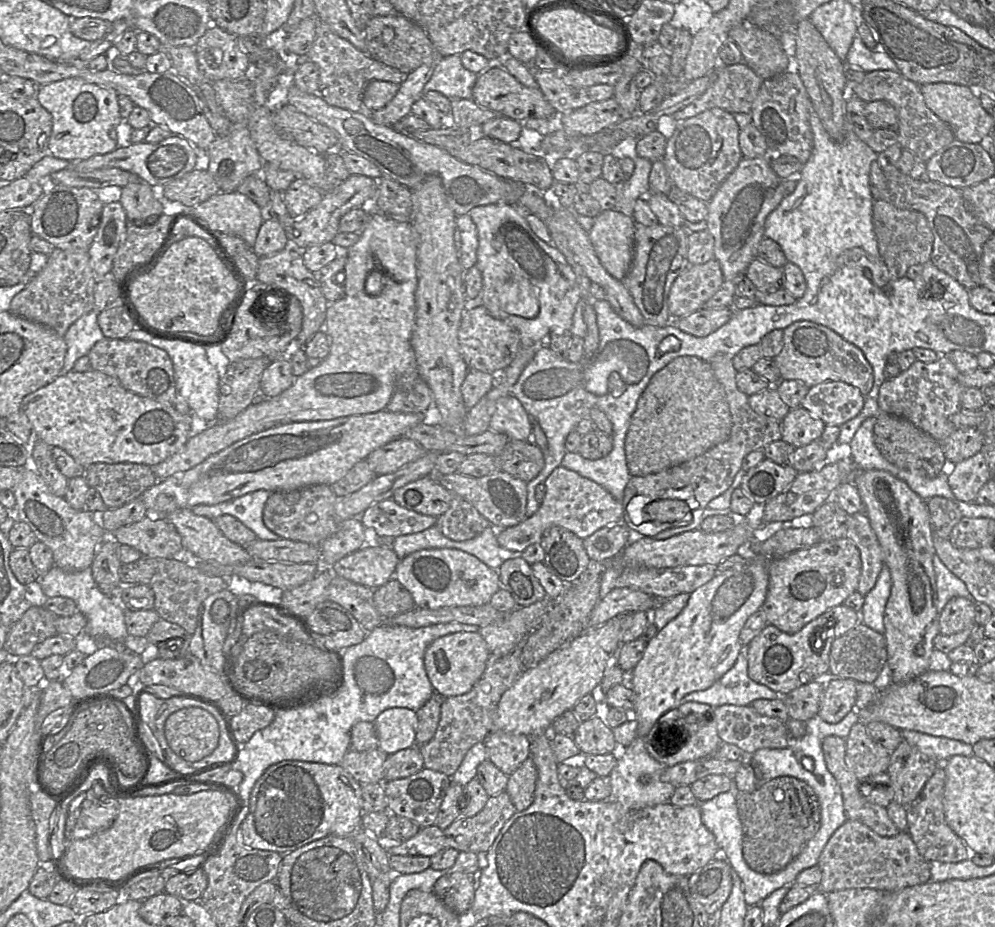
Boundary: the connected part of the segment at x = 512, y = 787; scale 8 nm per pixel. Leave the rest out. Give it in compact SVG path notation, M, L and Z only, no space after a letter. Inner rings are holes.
M529 756L508 776L506 792L517 812L527 809L533 802L538 772Z

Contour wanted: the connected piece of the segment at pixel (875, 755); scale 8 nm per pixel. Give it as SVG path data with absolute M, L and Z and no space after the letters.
M863 722L852 726L845 743L846 764L860 781L888 770L891 752L868 735Z

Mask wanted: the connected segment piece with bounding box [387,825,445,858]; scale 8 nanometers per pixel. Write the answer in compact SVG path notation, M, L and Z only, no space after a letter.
M436 825L421 828L420 831L397 846L387 849L389 855L428 856L432 857L445 849L443 830Z

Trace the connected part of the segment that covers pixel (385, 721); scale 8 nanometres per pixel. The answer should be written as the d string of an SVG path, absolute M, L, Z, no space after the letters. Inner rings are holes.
M395 707L380 713L373 722L378 737L378 749L387 755L414 747L418 719L416 712Z

